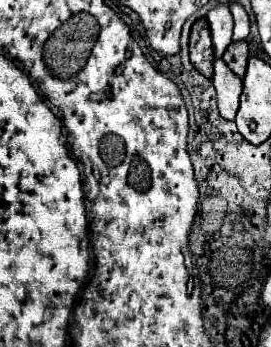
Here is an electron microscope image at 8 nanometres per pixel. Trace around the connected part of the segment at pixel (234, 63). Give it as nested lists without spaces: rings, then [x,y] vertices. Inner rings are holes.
[[[233,42],[225,56],[223,56],[225,64],[235,72],[235,76],[243,78],[245,76],[245,68],[247,68],[247,60],[249,60],[249,48],[247,42]]]

